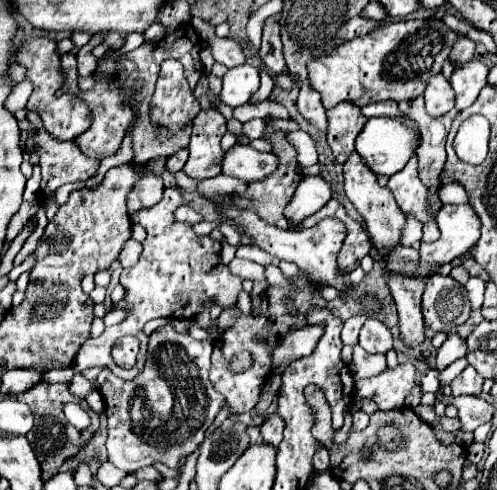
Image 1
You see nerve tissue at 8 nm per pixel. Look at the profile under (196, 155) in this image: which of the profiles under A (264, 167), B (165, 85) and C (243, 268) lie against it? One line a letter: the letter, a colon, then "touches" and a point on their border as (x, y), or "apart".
A: touches (221, 162)
B: touches (196, 115)
C: apart

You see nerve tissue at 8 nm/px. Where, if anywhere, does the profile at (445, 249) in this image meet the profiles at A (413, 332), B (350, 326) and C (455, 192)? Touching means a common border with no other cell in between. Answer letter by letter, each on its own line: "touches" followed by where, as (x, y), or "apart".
A: touches (416, 277)
B: apart
C: touches (455, 203)

